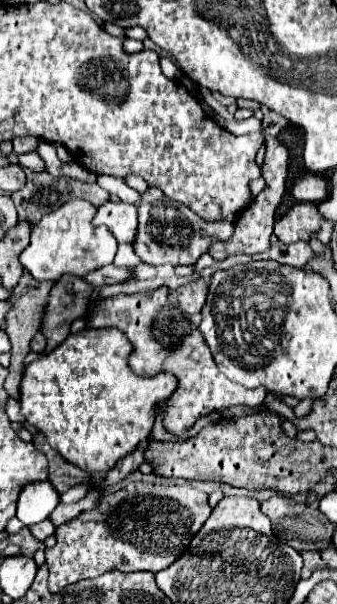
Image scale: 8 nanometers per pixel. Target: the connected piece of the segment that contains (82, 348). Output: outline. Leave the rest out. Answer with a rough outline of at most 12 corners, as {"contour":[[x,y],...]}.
{"contour":[[83,329],[23,371],[23,419],[107,473],[151,435],[171,373]]}

